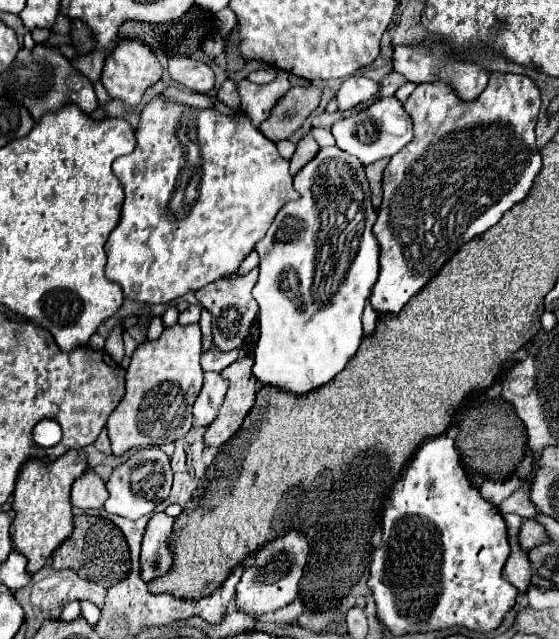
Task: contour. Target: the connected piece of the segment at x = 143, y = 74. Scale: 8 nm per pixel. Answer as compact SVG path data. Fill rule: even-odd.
M124 39L108 57L106 57L106 63L104 63L104 69L102 69L102 85L106 87L108 95L112 99L120 99L128 105L138 105L144 91L158 83L162 77L162 65L160 61L156 59L156 55L152 53L152 49L140 41L130 41L130 39Z

